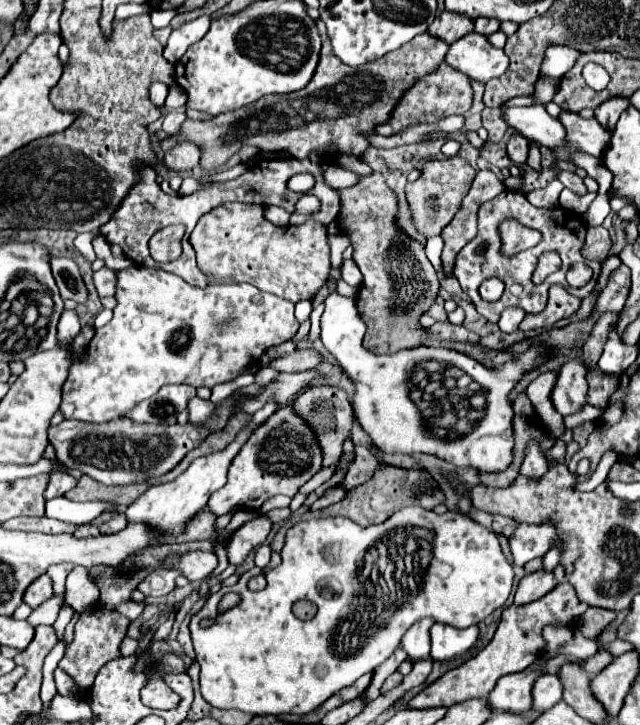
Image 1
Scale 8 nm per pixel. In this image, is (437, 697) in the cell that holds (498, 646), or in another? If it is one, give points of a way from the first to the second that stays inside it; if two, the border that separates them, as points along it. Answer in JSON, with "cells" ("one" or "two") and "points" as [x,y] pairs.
{"cells":"one","points":[[469,675]]}

